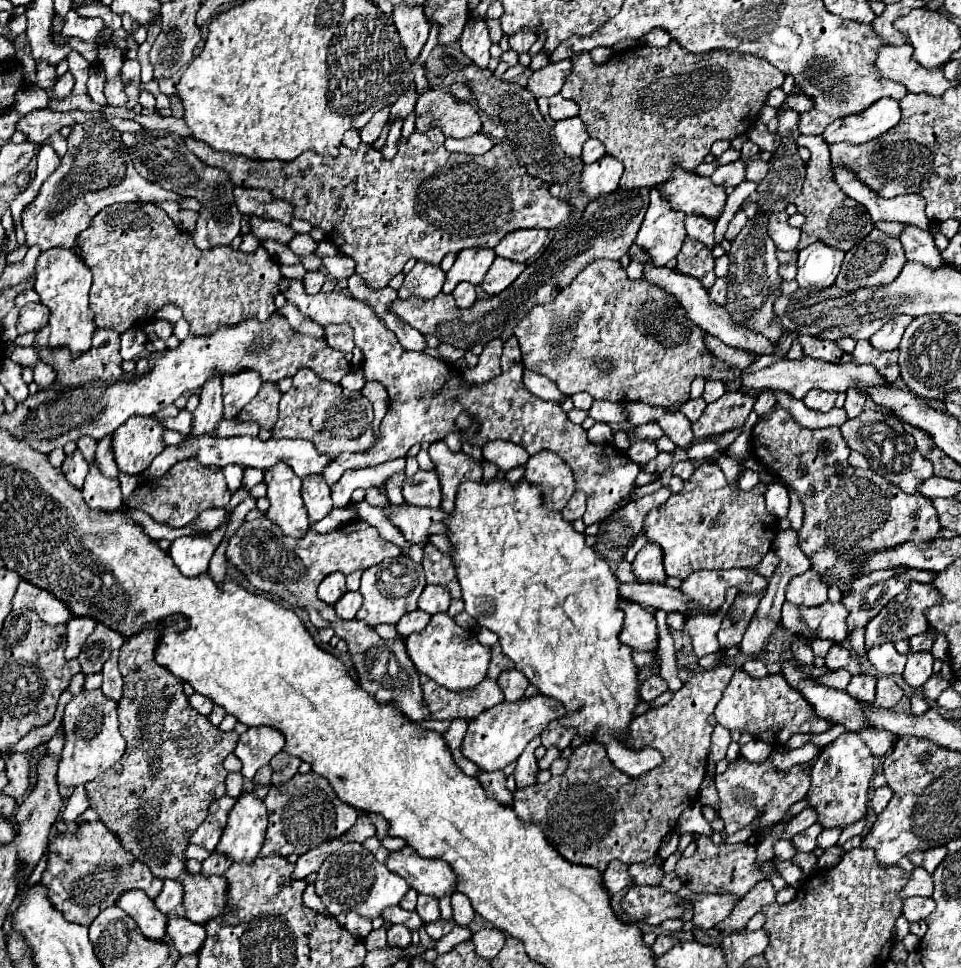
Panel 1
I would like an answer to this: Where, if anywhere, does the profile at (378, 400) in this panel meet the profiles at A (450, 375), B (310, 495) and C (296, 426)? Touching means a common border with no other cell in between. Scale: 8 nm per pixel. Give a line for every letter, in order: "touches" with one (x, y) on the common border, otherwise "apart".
A: touches (381, 385)
B: apart
C: touches (369, 401)

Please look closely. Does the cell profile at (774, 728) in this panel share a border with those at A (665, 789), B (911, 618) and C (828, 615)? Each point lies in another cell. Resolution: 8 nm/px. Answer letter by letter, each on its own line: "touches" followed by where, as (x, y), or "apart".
A: touches (723, 690)
B: apart
C: apart

